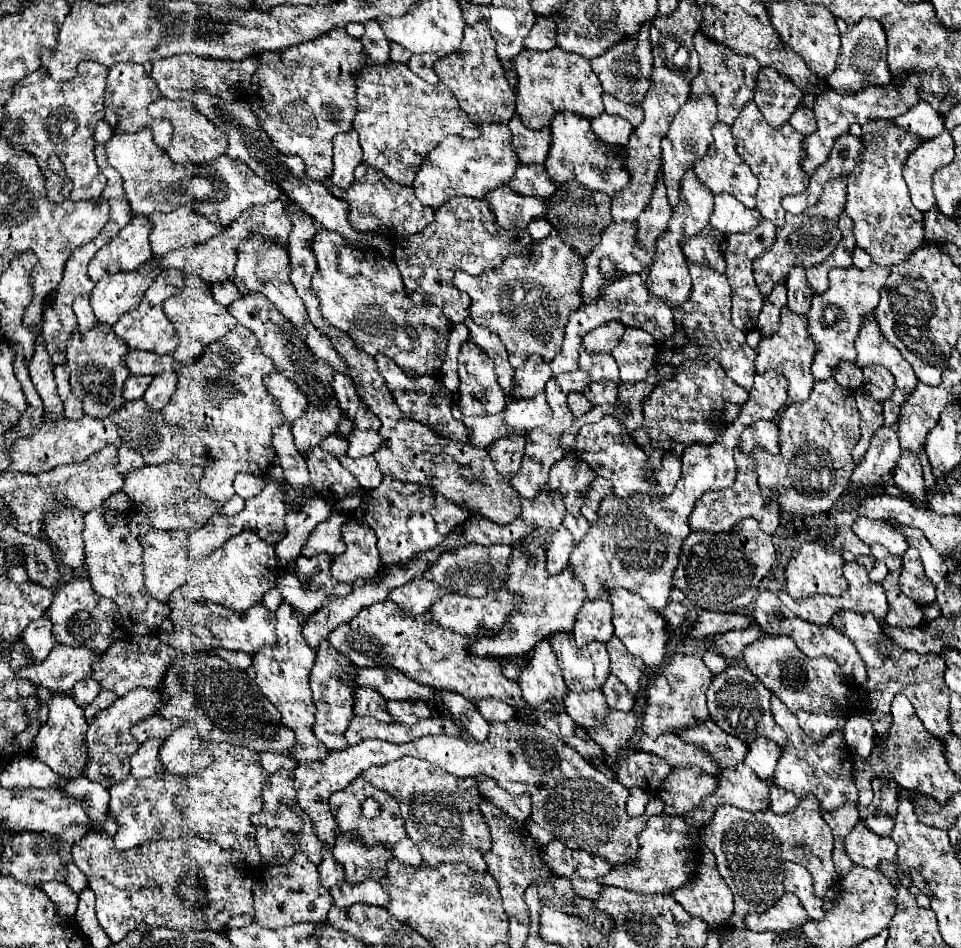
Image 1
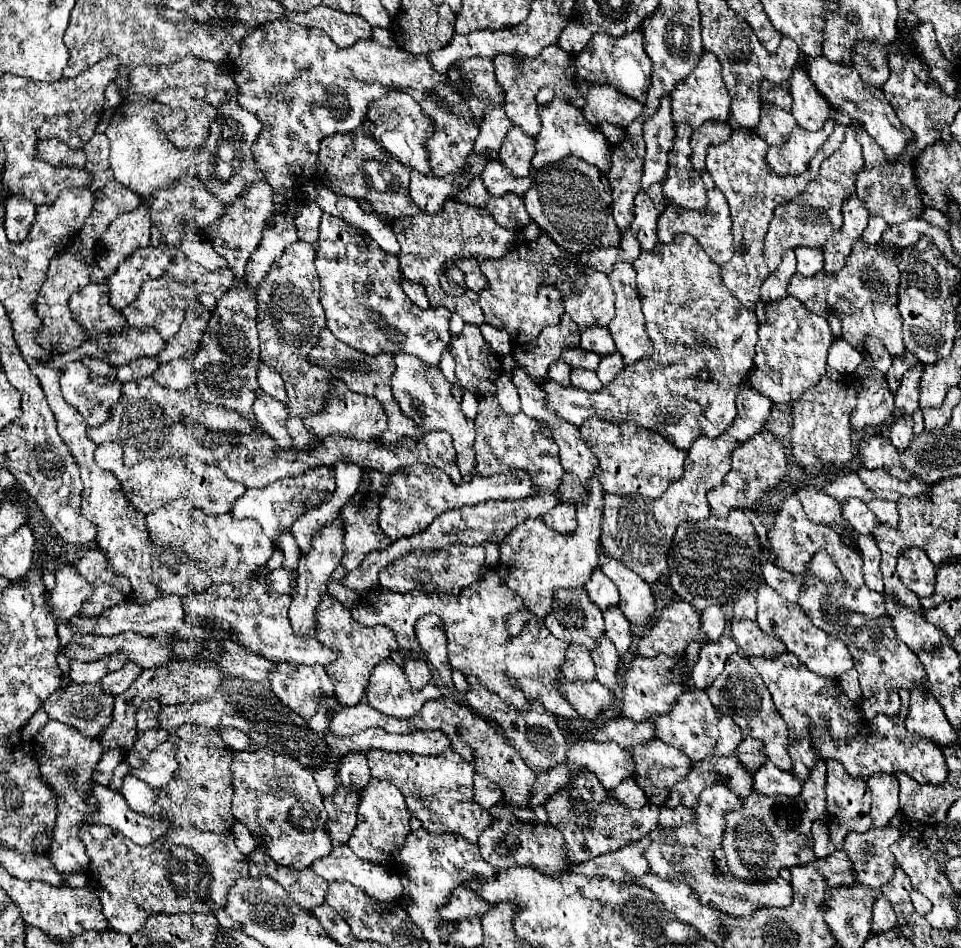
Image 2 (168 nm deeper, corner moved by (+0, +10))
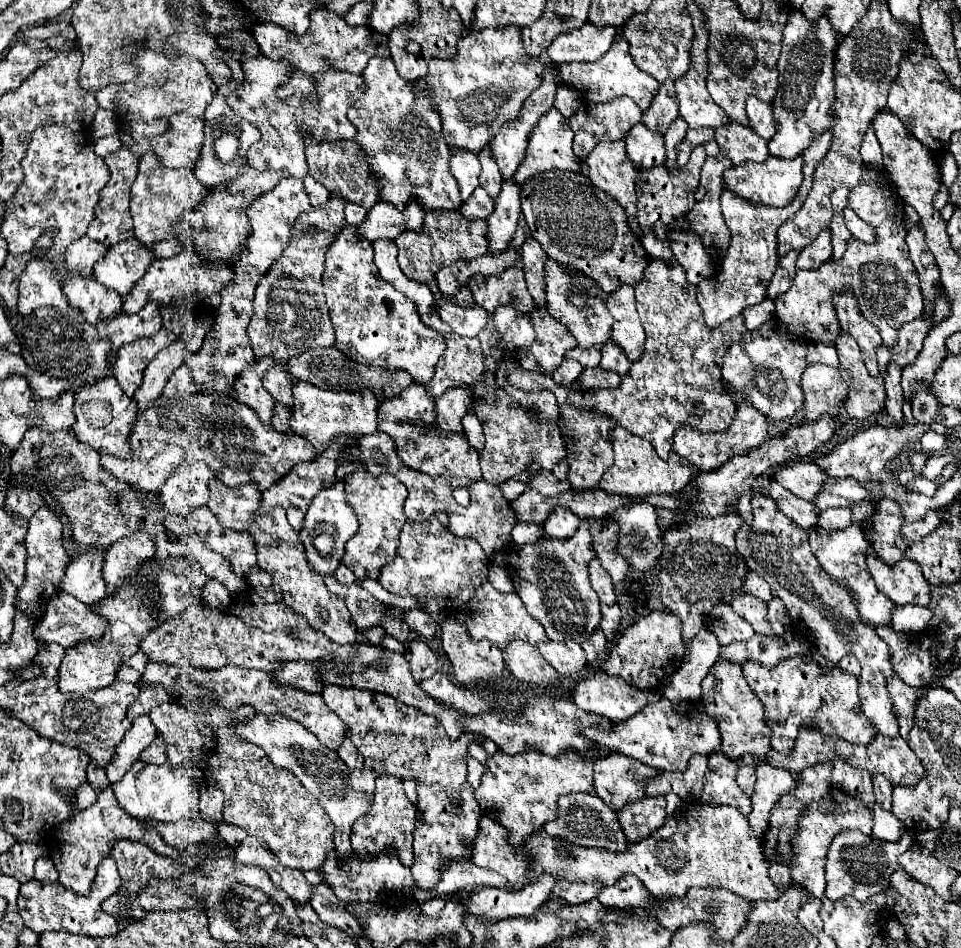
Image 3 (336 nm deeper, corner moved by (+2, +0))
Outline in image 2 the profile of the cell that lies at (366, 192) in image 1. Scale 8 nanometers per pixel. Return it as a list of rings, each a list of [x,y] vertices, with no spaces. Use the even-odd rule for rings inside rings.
[[[364,129],[322,139],[316,175],[318,181],[336,195],[368,201],[374,207],[374,213],[386,223],[408,215],[420,215],[420,207],[414,207],[412,199],[408,199],[408,167],[396,163],[396,159],[392,159],[392,155],[388,155],[388,151],[384,151],[384,147],[380,147],[380,143],[376,143],[376,139],[370,137]]]

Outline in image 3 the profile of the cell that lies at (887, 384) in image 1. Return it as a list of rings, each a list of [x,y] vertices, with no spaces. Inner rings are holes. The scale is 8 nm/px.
[[[844,289],[842,293],[834,293],[832,305],[838,315],[840,329],[850,333],[858,341],[868,371],[872,375],[878,375],[880,371],[878,371],[878,363],[876,363],[876,347],[882,345],[882,337],[880,337],[878,329],[874,329],[874,325],[870,321],[866,321],[866,317],[860,313],[854,291]]]

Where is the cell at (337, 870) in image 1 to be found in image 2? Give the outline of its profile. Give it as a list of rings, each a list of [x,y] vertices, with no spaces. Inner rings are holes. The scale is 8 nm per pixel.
[[[340,785],[336,797],[324,799],[324,807],[328,811],[328,837],[334,847],[346,845],[356,827],[358,797],[360,795],[356,795],[356,791],[348,791]]]

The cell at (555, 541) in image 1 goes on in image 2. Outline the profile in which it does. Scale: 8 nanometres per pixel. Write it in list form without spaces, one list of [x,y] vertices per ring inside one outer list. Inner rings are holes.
[[[560,503],[560,507],[554,507],[552,511],[548,511],[548,515],[544,515],[542,521],[548,527],[568,535],[570,531],[576,529],[576,509],[568,503]]]

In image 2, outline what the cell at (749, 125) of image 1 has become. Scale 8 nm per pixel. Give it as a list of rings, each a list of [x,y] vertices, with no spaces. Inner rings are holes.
[[[762,101],[760,123],[758,123],[758,127],[754,127],[754,131],[770,147],[780,147],[782,143],[788,141],[788,135],[792,133],[794,125],[796,125],[796,119],[792,119],[790,111],[776,109],[776,107],[772,107],[772,103]]]

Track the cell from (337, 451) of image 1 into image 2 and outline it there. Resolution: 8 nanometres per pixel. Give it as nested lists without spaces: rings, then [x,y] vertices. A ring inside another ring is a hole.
[[[338,381],[336,389],[328,397],[324,409],[320,413],[316,413],[316,415],[304,417],[304,427],[312,435],[316,435],[318,439],[326,439],[328,435],[348,435],[352,439],[372,441],[372,439],[382,437],[382,433],[386,429],[386,413],[384,413],[384,407],[380,405],[378,399],[354,393],[354,391],[350,391],[346,387],[344,381]]]

